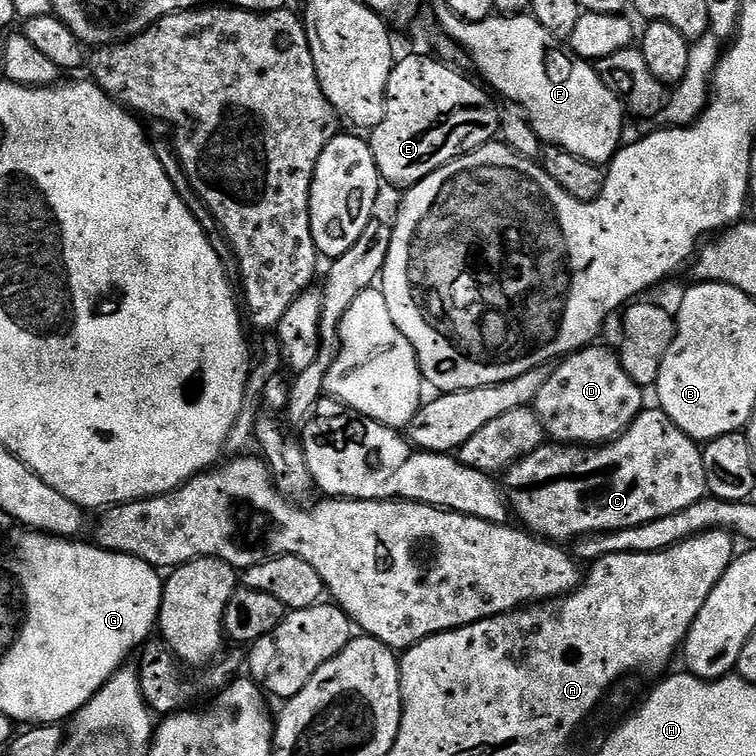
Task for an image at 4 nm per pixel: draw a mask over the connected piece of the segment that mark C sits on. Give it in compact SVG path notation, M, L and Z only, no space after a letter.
M659 406L645 407L637 416L636 421L629 426L621 436L615 440L610 440L606 444L599 446L577 446L574 444L562 444L559 442L548 442L543 446L536 448L529 456L523 456L515 464L509 464L503 473L502 491L504 499L508 501L508 506L513 517L521 520L529 533L543 538L549 542L564 542L560 540L575 541L581 536L589 534L599 534L601 532L617 532L623 528L633 528L642 526L646 522L654 522L654 518L662 518L666 514L678 514L678 510L686 510L686 506L694 506L694 502L705 499L709 495L708 483L706 482L706 466L704 465L704 453L701 445L692 440L683 432L674 426L674 422L665 414Z

